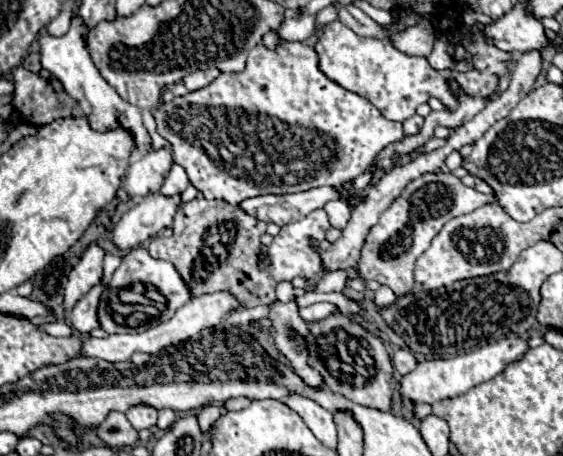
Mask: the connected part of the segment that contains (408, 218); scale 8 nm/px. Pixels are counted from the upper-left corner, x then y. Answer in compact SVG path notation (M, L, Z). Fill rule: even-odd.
M434 172L412 180L400 198L380 216L380 222L370 230L360 258L360 278L378 280L380 284L392 288L396 296L410 294L414 288L414 264L428 250L432 238L442 230L442 226L462 214L470 214L484 204L496 202L494 194L480 194L474 188L462 184L454 174Z

